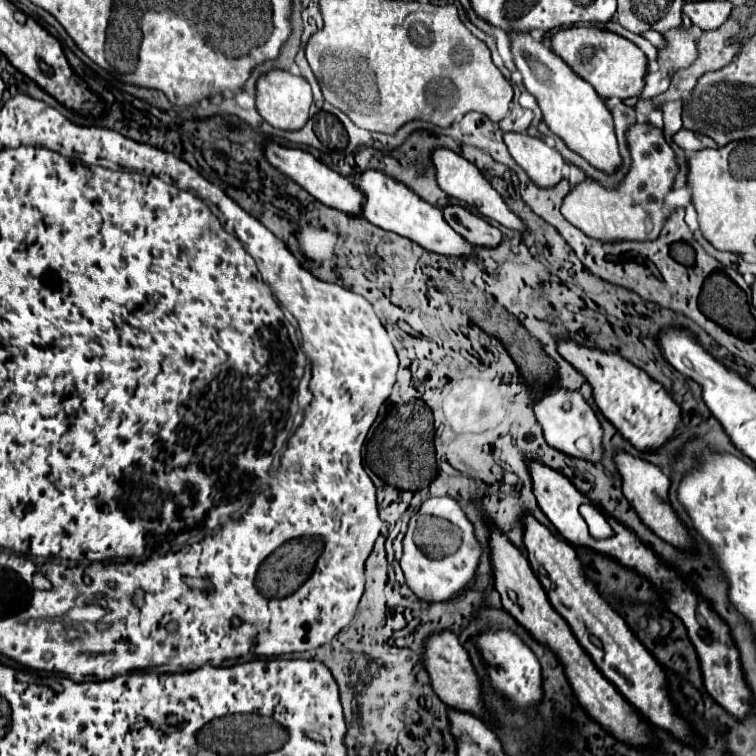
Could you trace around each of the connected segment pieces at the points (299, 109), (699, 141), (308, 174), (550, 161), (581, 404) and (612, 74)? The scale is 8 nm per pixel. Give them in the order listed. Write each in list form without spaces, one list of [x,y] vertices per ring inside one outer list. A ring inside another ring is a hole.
[[[271,70],[257,80],[257,112],[273,128],[301,130],[301,126],[305,126],[309,120],[311,102],[311,86],[301,76],[293,76],[283,70]]]
[[[681,128],[677,134],[673,134],[673,142],[683,148],[683,150],[703,150],[703,148],[715,148],[717,144],[707,138],[707,136],[701,136],[701,134],[695,134],[695,132],[689,132],[685,128]]]
[[[267,144],[265,146],[265,156],[267,156],[267,160],[275,168],[279,168],[283,174],[287,174],[289,178],[293,178],[301,188],[305,188],[321,204],[325,204],[329,208],[337,208],[337,210],[341,210],[341,212],[345,212],[349,216],[361,216],[363,214],[361,206],[365,204],[365,194],[361,194],[361,190],[357,190],[357,186],[353,184],[353,180],[345,178],[345,176],[341,176],[337,172],[333,172],[323,162],[319,162],[317,158],[313,158],[309,152],[293,150],[293,148],[283,148],[279,144]]]
[[[507,132],[505,144],[509,148],[511,158],[527,172],[535,186],[553,188],[557,186],[557,182],[561,182],[561,170],[565,166],[565,160],[555,148],[547,146],[539,138],[527,136],[525,132]]]
[[[553,388],[553,390],[545,392],[543,396],[539,396],[539,400],[535,404],[535,416],[537,416],[537,422],[543,428],[547,444],[551,448],[555,448],[555,450],[559,450],[567,456],[573,456],[573,458],[583,458],[583,460],[589,460],[589,462],[601,462],[601,458],[603,458],[603,446],[601,446],[603,430],[601,430],[601,424],[599,424],[595,412],[593,412],[593,408],[583,400],[581,394],[565,390],[565,388]],[[581,436],[591,436],[591,446],[593,446],[591,456],[583,456],[575,448],[575,440],[581,438]]]
[[[573,26],[563,28],[551,38],[551,50],[561,54],[567,66],[587,80],[601,98],[631,98],[639,96],[643,90],[643,78],[647,74],[645,54],[627,38],[613,34],[609,30],[599,30],[593,26]]]

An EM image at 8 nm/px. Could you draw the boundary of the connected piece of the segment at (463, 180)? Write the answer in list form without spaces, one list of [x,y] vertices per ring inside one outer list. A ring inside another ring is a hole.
[[[437,148],[433,154],[431,154],[431,160],[435,164],[435,170],[437,170],[437,184],[441,190],[445,190],[449,196],[453,198],[459,198],[463,202],[467,202],[469,206],[475,206],[479,208],[479,212],[499,224],[503,224],[505,228],[511,228],[515,232],[525,232],[527,226],[525,222],[505,204],[505,200],[501,198],[501,194],[489,184],[489,180],[479,172],[479,168],[475,164],[471,164],[469,160],[465,160],[463,156],[455,154],[453,150],[447,150],[447,148]]]

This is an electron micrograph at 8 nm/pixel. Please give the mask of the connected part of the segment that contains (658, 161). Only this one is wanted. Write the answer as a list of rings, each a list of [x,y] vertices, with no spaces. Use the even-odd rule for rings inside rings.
[[[639,122],[627,130],[627,142],[633,158],[633,166],[625,176],[625,182],[617,190],[605,190],[593,180],[581,182],[573,188],[561,206],[563,216],[585,232],[589,238],[601,242],[621,242],[621,240],[655,240],[665,224],[663,220],[663,198],[671,190],[677,164],[671,146],[663,138],[663,130],[653,124]]]

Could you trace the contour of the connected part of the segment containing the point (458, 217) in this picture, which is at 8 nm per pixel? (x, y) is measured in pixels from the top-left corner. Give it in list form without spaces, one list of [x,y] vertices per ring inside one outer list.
[[[447,206],[443,210],[445,220],[449,222],[449,226],[459,232],[467,242],[471,242],[473,246],[499,246],[503,242],[503,234],[499,228],[491,226],[489,222],[485,222],[483,218],[471,214],[469,210],[461,208],[461,206]]]

